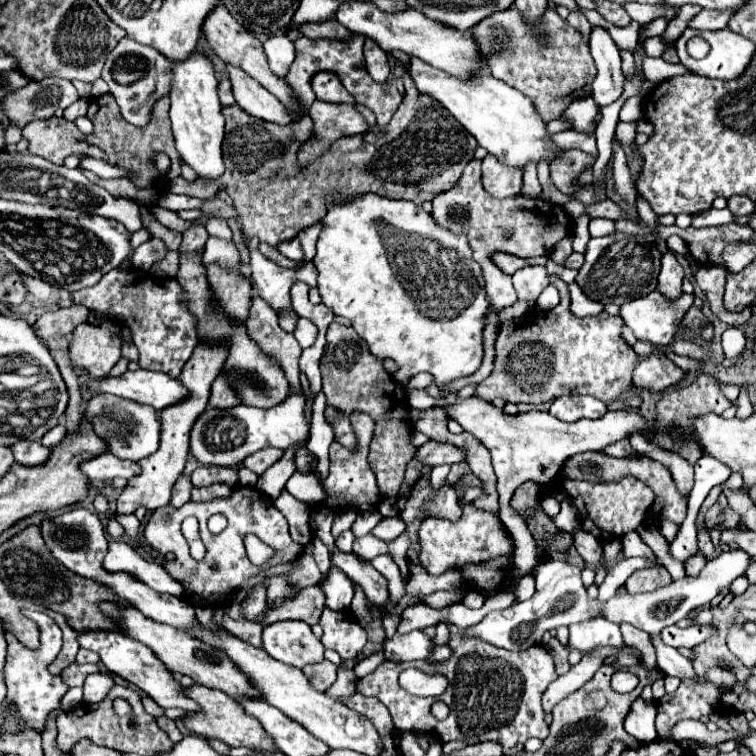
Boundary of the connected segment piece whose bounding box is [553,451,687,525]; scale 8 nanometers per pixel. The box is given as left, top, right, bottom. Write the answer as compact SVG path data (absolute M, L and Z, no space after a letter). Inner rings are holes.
M587 451L587 453L579 453L579 455L573 455L571 459L567 459L559 471L559 475L553 479L553 487L559 487L563 485L565 479L571 479L571 481L589 481L589 473L583 473L579 471L579 463L583 461L591 461L591 463L597 463L601 465L601 473L599 475L593 475L593 479L603 479L603 483L613 483L613 481L619 481L623 477L635 477L639 481L643 481L647 487L651 487L651 491L655 493L655 501L649 509L649 515L645 519L645 523L657 523L657 521L663 521L663 519L669 519L673 521L675 525L681 525L683 519L685 519L685 511L687 511L687 497L679 493L673 477L671 477L671 471L661 465L659 461L655 459L649 459L649 457L625 457L625 459L617 459L617 457L609 457L601 451Z

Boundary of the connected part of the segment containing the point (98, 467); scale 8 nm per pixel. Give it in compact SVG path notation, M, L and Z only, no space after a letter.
M101 453L97 457L91 457L81 463L81 471L89 477L93 483L103 483L113 477L123 477L131 479L133 475L139 473L139 465L131 461L121 461L111 453Z

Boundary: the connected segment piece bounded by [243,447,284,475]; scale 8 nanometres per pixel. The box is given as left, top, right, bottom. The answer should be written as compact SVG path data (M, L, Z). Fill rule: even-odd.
M263 449L263 451L257 451L255 455L249 455L243 465L251 471L255 471L257 475L261 475L267 467L271 467L273 463L277 462L283 456L284 451L279 451L279 449Z

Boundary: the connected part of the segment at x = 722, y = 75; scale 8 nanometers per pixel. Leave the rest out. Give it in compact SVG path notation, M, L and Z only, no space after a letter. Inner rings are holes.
M687 27L687 29L683 31L683 35L675 41L675 49L677 49L677 55L679 55L681 63L683 63L689 71L693 71L693 73L697 73L697 75L705 75L705 77L711 77L711 79L737 79L737 77L745 71L745 67L749 65L749 61L751 61L751 57L753 57L753 51L755 51L755 45L753 45L749 39L743 39L743 35L733 33L731 29L721 29L721 31L695 31L695 29ZM695 35L701 35L701 37L711 45L709 55L703 57L703 59L699 59L699 61L693 59L693 57L689 57L687 47L685 47L687 41L689 41L691 37L695 37Z

